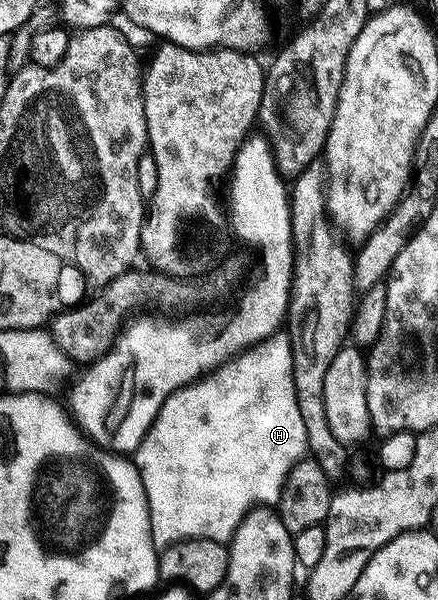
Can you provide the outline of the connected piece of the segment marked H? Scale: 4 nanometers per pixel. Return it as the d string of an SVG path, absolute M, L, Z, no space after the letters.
M277 330L273 336L233 356L236 357L217 372L209 371L172 391L148 427L144 441L136 447L134 463L148 496L152 542L157 549L194 536L231 541L236 528L257 502L272 506L279 501L286 474L308 452L306 426L302 426L294 394L292 340L287 331Z

